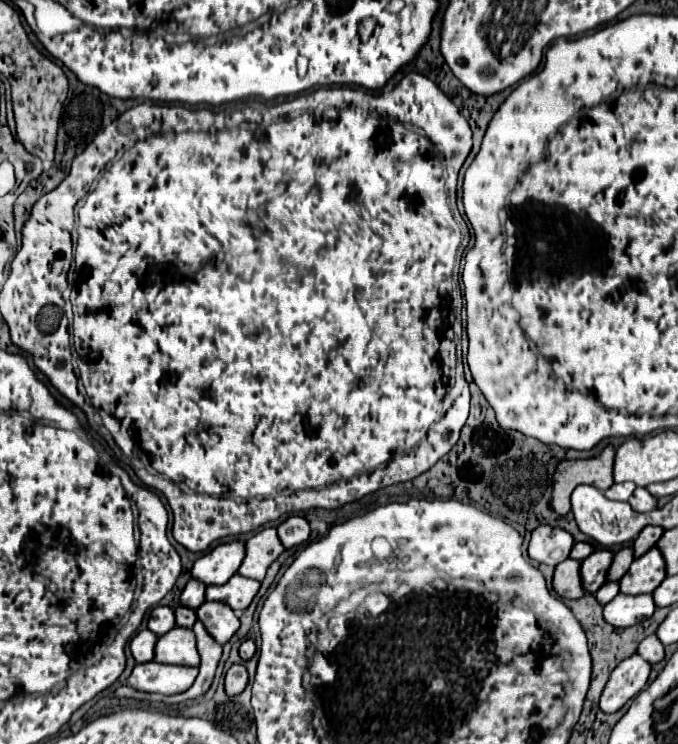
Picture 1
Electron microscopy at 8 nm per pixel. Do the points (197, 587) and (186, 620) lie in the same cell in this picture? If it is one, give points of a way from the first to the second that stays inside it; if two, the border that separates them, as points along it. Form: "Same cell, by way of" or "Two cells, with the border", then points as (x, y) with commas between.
Two cells, with the border (178, 602), (182, 603), (184, 606), (188, 606), (188, 608), (193, 608), (194, 610), (196, 610)

